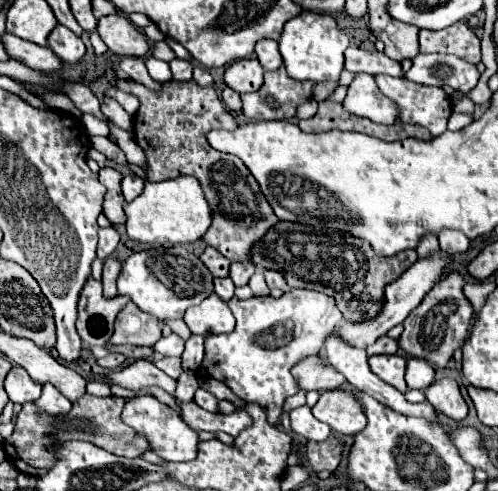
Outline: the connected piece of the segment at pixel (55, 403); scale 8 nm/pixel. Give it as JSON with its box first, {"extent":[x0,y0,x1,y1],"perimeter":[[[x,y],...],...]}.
{"extent":[34,385,72,417],"perimeter":[[[44,385],[40,399],[36,399],[34,403],[42,413],[46,413],[50,417],[66,415],[72,409],[72,403],[64,395],[60,395],[54,385]]]}

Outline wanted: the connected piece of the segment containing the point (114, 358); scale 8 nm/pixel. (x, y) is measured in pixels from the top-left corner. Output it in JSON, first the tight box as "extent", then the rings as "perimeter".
{"extent":[98,353,126,369],"perimeter":[[[108,353],[106,357],[98,359],[98,365],[106,367],[106,369],[116,369],[116,367],[120,367],[124,361],[126,361],[124,355],[120,355],[120,353]]]}

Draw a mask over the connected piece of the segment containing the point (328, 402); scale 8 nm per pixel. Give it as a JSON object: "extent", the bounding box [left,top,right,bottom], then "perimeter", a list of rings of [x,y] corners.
{"extent":[312,391,366,435],"perimeter":[[[324,391],[312,407],[318,421],[330,425],[340,435],[356,435],[366,427],[366,415],[360,401],[350,391]]]}

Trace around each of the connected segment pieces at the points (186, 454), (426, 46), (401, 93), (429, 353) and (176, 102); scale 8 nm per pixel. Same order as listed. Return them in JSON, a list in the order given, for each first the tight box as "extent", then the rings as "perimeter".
[{"extent":[122,393,198,461],"perimeter":[[[150,393],[126,399],[126,405],[122,409],[122,421],[128,427],[132,427],[138,435],[142,435],[150,443],[150,449],[156,455],[160,455],[162,459],[168,459],[168,461],[190,461],[192,457],[196,457],[198,435],[184,421],[180,421],[180,417],[178,417],[178,413],[174,409],[170,409],[164,403],[160,403]]]},{"extent":[420,23,480,63],"perimeter":[[[466,23],[440,31],[420,31],[420,53],[452,53],[468,63],[480,63],[480,39]]]},{"extent":[374,75,452,135],"perimeter":[[[374,75],[378,89],[396,103],[398,107],[398,123],[408,123],[408,125],[420,125],[426,127],[432,135],[440,135],[446,131],[446,121],[452,115],[452,101],[440,87],[430,87],[430,85],[420,85],[414,83],[406,77],[390,77],[390,75]]]},{"extent":[398,269,472,367],"perimeter":[[[452,269],[424,295],[422,303],[410,313],[410,317],[404,319],[404,331],[398,339],[398,345],[406,355],[424,359],[426,363],[436,367],[448,365],[454,351],[464,345],[472,323],[472,305],[462,291],[464,283],[464,277]]]},{"extent":[114,73,276,261],"perimeter":[[[114,73],[116,87],[138,97],[140,107],[134,115],[134,139],[146,153],[146,179],[164,181],[178,175],[194,175],[212,209],[212,225],[202,237],[206,245],[216,247],[230,261],[250,261],[250,251],[276,223],[270,203],[264,199],[258,181],[250,169],[234,155],[210,147],[206,135],[212,129],[234,131],[236,117],[224,107],[212,87],[198,87],[196,81],[166,81],[160,91],[152,91],[132,79],[120,79]]]}]

